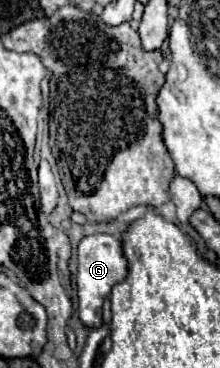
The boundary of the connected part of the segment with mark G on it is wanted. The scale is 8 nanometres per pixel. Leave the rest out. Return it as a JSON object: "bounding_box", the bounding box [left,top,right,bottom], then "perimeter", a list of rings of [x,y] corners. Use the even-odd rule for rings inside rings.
{"bounding_box":[76,233,128,329],"perimeter":[[[96,233],[96,235],[88,235],[82,239],[82,243],[78,245],[76,287],[78,287],[78,299],[80,299],[78,315],[86,329],[98,329],[102,325],[102,303],[104,303],[106,295],[110,293],[110,289],[116,283],[124,281],[126,275],[128,275],[128,259],[124,257],[120,237]]]}

